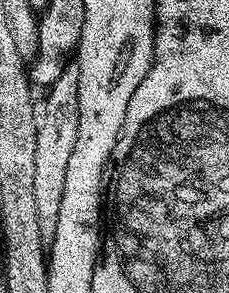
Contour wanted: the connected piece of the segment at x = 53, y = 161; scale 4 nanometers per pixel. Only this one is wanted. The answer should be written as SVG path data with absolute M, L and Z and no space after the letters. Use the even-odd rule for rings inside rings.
M67 62L66 68L45 92L46 104L41 104L36 129L36 170L33 183L36 210L40 213L40 233L48 241L56 233L56 217L60 213L60 197L64 195L64 176L68 169L68 157L76 145L76 125L80 121L80 69L77 62Z

